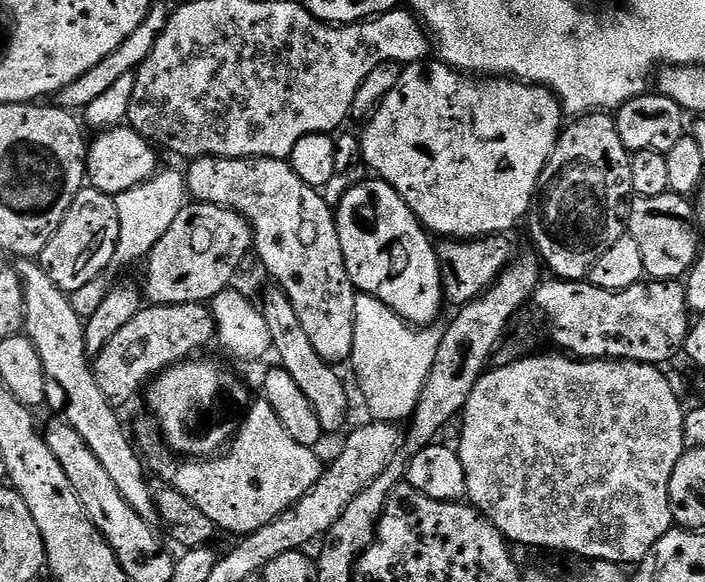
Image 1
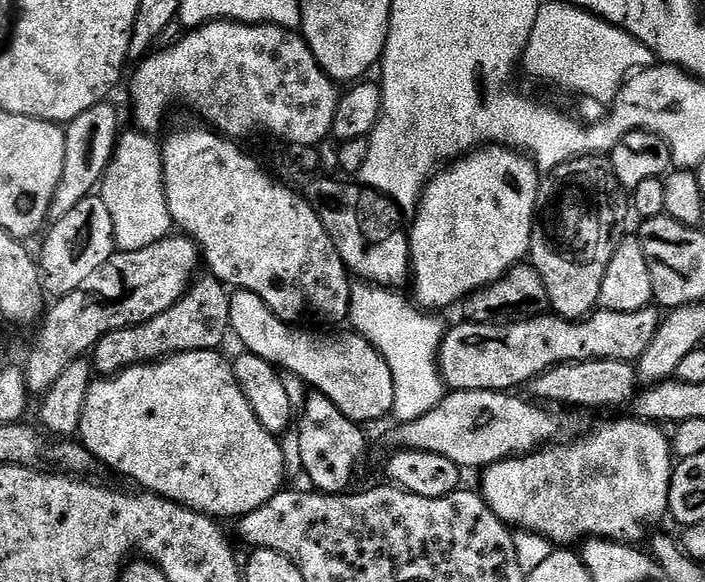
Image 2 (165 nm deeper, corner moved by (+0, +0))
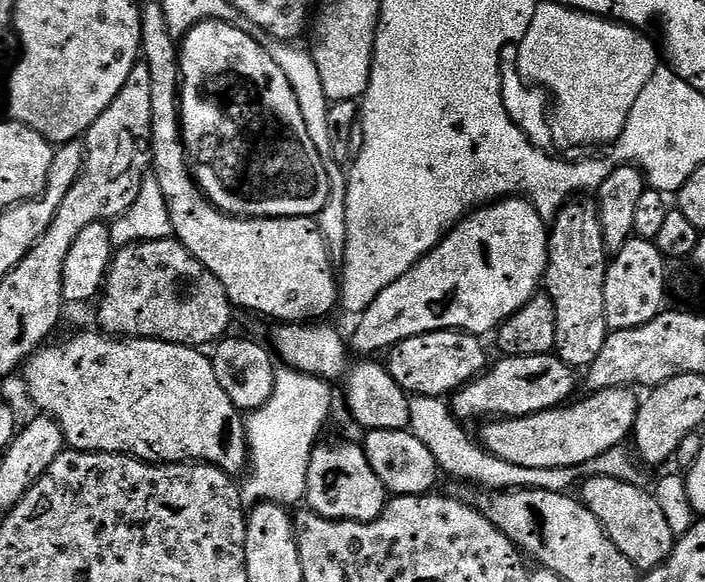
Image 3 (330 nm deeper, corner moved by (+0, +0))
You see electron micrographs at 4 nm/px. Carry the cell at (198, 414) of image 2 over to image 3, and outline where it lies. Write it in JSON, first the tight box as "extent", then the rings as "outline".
{"extent":[22,330,249,474],"outline":[[[99,330],[84,332],[65,344],[49,343],[28,359],[22,369],[24,384],[28,387],[28,396],[37,404],[39,411],[45,416],[51,416],[58,422],[64,435],[64,443],[69,449],[78,452],[113,452],[119,456],[133,456],[135,460],[147,460],[150,464],[183,464],[185,462],[203,462],[218,466],[229,474],[243,473],[249,467],[248,429],[245,417],[230,402],[226,390],[218,386],[218,378],[214,375],[211,359],[201,349],[187,348],[184,344],[171,344],[161,340],[130,340],[105,336]]]}

